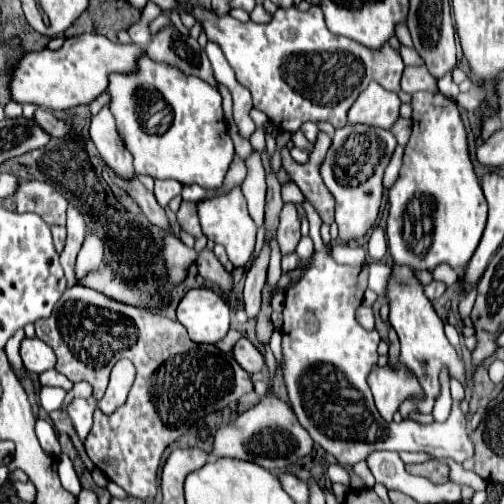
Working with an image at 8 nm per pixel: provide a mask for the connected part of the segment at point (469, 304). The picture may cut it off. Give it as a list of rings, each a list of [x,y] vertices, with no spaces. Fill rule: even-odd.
[[[472,289],[472,292],[468,296],[464,296],[459,303],[459,313],[461,320],[463,321],[468,317],[472,311],[476,299],[476,289]]]

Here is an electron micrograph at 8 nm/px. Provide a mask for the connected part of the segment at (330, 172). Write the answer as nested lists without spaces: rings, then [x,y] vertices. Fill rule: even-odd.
[[[346,124],[338,128],[326,158],[320,164],[320,174],[336,200],[336,224],[340,240],[360,240],[374,226],[382,200],[382,176],[396,148],[396,138],[390,130],[366,124]]]

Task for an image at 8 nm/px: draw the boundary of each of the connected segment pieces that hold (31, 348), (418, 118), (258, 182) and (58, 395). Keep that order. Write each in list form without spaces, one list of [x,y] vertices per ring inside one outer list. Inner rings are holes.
[[[24,338],[20,342],[20,356],[22,356],[22,362],[24,362],[26,370],[36,372],[36,374],[40,374],[44,370],[50,370],[56,364],[56,356],[54,356],[52,348],[48,348],[38,338]]]
[[[436,92],[412,94],[412,136],[404,148],[404,164],[398,180],[388,190],[390,212],[386,224],[388,250],[398,264],[406,264],[416,270],[432,270],[440,262],[448,262],[460,270],[472,258],[484,226],[486,226],[486,198],[480,188],[480,180],[474,172],[474,164],[468,152],[466,128],[460,118],[460,110],[454,100]]]
[[[252,150],[252,154],[244,160],[248,174],[242,182],[244,198],[248,200],[248,212],[252,220],[260,226],[264,222],[264,198],[266,198],[266,170],[262,166],[262,158],[258,150]]]
[[[46,386],[46,388],[40,390],[40,406],[42,406],[46,412],[54,412],[54,410],[58,410],[58,408],[62,406],[64,396],[66,396],[66,390]]]

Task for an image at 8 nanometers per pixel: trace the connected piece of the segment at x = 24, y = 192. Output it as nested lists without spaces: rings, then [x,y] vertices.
[[[22,182],[14,194],[14,202],[18,212],[36,212],[50,226],[66,224],[66,198],[44,182]]]

